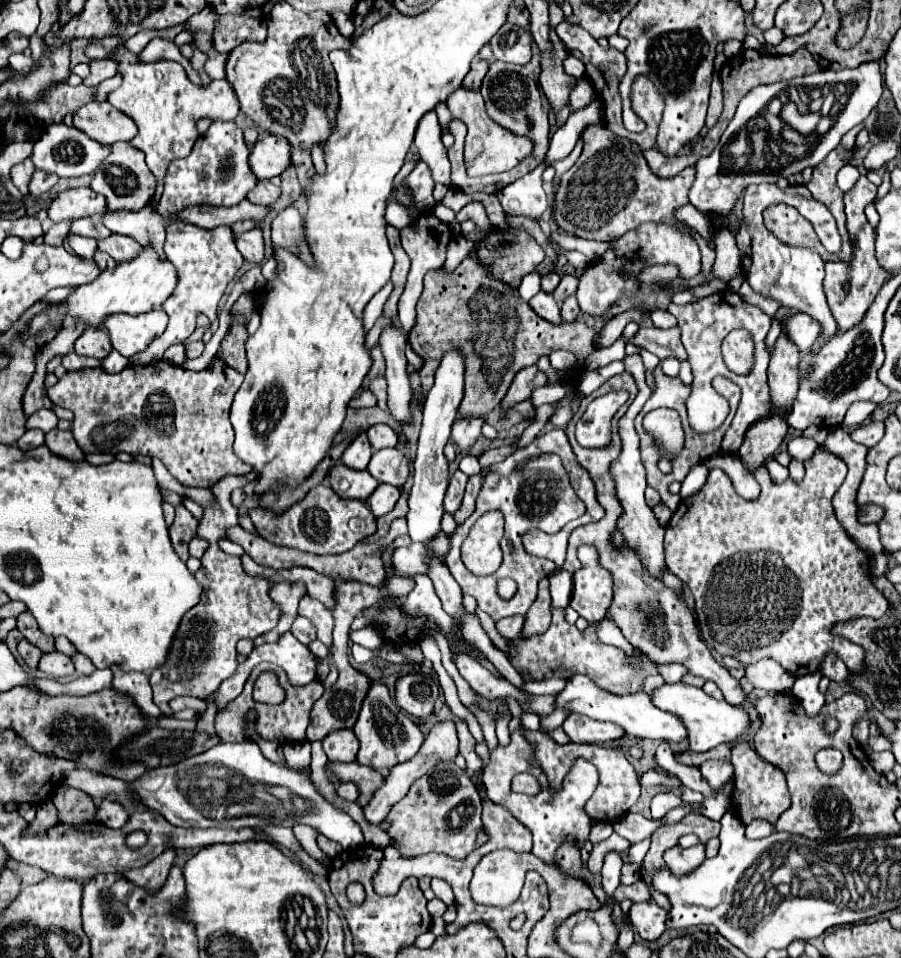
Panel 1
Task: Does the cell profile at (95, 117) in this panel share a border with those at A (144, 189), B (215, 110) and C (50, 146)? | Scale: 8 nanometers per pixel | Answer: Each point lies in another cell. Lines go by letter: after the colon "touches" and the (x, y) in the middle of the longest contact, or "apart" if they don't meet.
A: touches (120, 141)
B: touches (127, 116)
C: touches (89, 137)

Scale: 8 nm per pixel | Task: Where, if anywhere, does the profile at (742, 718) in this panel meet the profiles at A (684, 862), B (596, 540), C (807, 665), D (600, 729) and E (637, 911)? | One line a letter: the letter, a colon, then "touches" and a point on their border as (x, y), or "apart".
A: apart
B: touches (731, 703)
C: apart
D: apart
E: apart

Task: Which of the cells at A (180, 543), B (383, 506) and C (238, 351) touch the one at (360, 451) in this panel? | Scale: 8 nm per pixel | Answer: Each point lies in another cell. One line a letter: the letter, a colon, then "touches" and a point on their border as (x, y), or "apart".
A: apart
B: apart
C: apart

